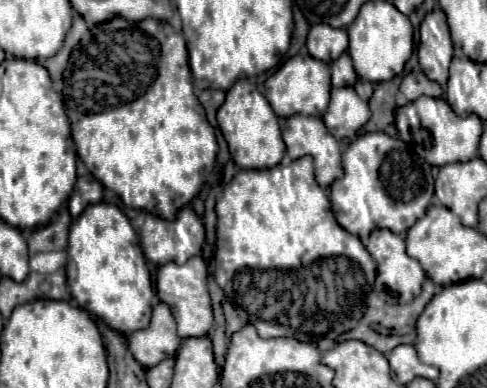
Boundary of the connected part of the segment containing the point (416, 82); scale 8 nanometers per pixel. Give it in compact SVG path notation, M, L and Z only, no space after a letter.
M424 72L408 74L402 80L400 92L406 96L408 102L414 102L420 96L430 96L430 98L442 98L444 96L444 90L440 88L440 84L432 82Z

